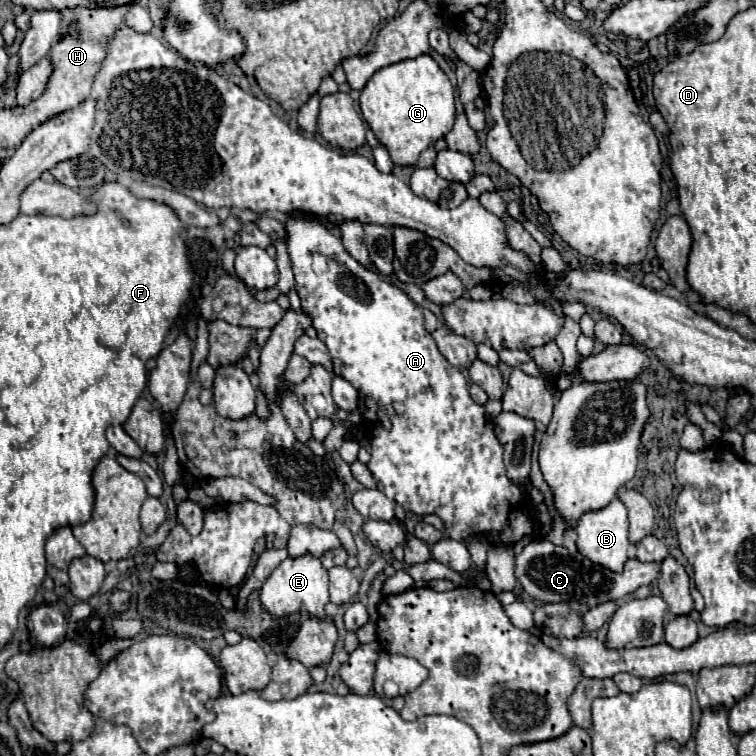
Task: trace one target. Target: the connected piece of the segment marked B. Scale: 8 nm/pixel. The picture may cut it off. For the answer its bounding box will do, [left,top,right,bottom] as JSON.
[576,498,628,572]

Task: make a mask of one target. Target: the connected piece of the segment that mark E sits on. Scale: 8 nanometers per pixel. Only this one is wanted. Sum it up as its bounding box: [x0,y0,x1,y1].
[260,554,328,618]

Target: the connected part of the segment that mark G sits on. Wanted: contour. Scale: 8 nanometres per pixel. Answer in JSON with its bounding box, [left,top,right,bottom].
[360,54,456,166]

